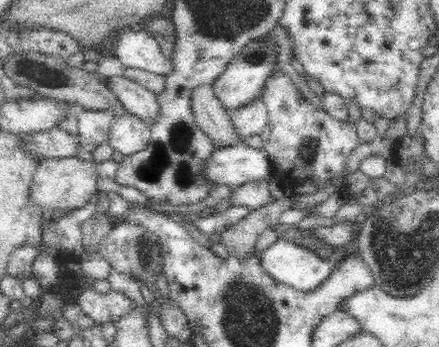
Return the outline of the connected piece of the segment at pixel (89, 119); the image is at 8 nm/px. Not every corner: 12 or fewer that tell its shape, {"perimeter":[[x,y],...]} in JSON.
{"perimeter":[[83,110],[73,157],[97,165],[93,151],[108,141],[115,116]]}

